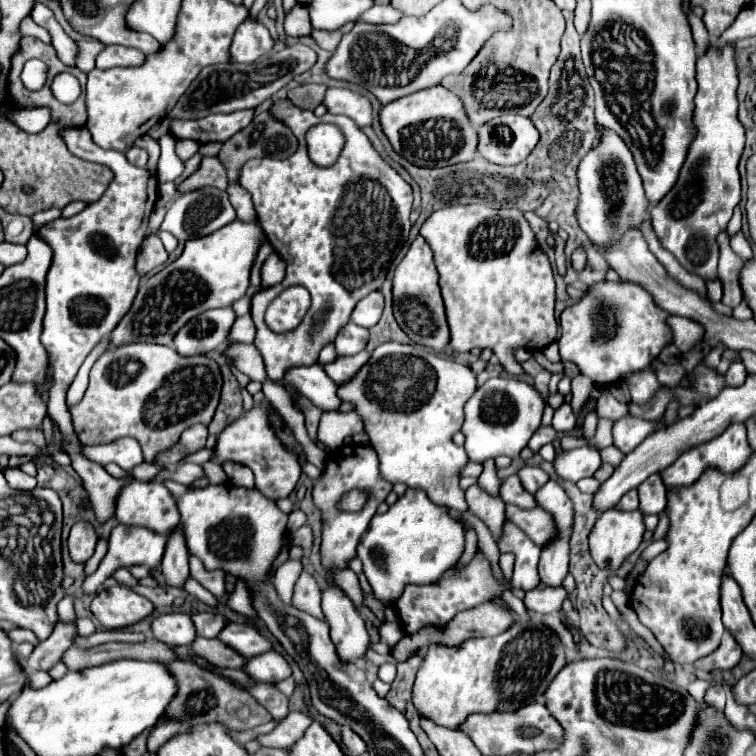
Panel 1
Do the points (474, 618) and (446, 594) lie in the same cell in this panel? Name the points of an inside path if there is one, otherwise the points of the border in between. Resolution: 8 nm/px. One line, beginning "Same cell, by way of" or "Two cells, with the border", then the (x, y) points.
Two cells, with the border (405, 633), (417, 632), (427, 625), (444, 625), (452, 620), (458, 612), (476, 608), (480, 604), (492, 601)

